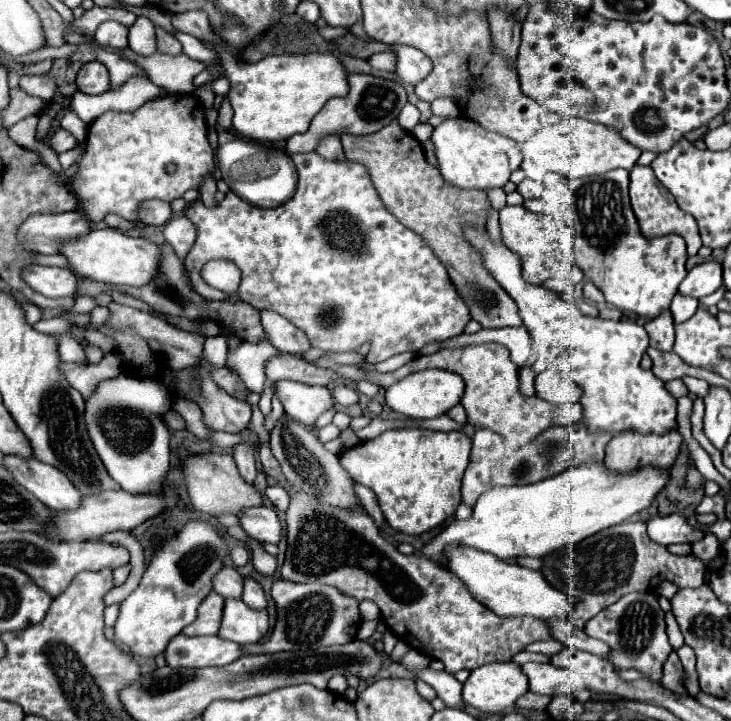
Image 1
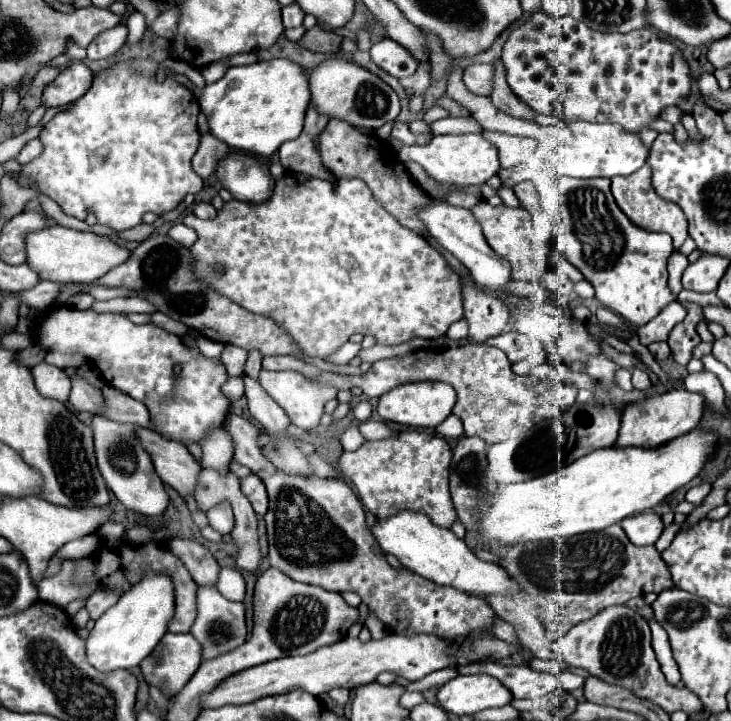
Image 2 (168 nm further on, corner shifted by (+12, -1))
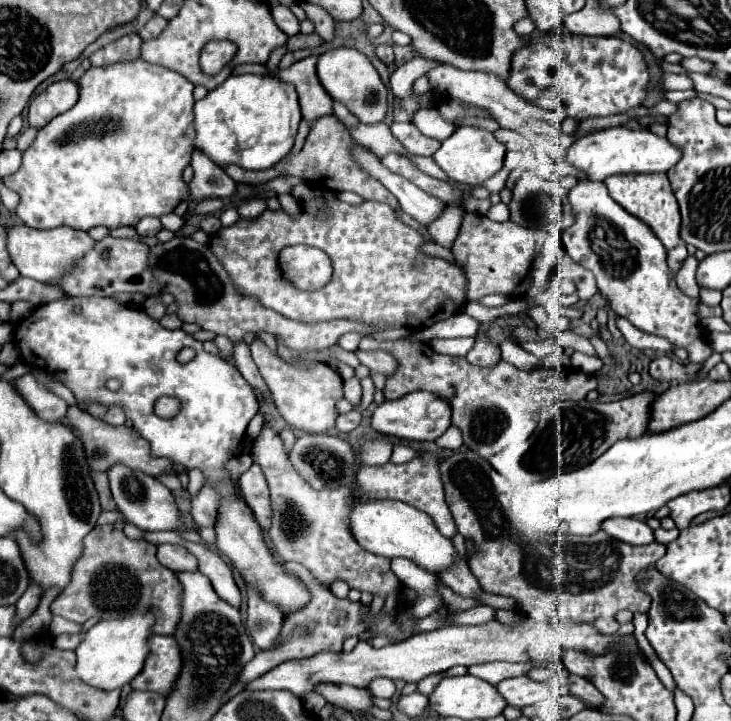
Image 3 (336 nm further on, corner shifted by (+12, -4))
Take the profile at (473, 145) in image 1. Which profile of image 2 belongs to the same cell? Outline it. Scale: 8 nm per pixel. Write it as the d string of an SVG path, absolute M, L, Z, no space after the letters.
M482 134L432 136L430 144L426 144L426 146L404 146L398 156L402 162L406 162L406 158L414 158L432 178L436 178L440 182L458 184L458 186L470 186L470 184L482 186L500 168L496 146L490 144Z

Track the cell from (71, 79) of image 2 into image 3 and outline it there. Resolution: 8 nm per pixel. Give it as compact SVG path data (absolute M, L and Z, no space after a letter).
M58 81L52 83L46 91L42 91L28 109L28 123L32 127L44 127L50 119L54 119L56 115L72 109L78 103L78 95L80 93L80 85L78 81Z

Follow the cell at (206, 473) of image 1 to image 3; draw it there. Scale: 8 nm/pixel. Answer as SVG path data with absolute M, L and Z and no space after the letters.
M68 407L66 413L66 421L72 429L78 429L78 437L84 441L84 449L86 449L86 457L88 457L88 465L94 471L106 471L108 467L112 467L114 463L124 463L130 469L140 469L142 473L148 473L152 477L160 477L160 475L168 475L172 473L172 461L168 457L154 457L150 451L150 445L144 437L140 437L140 433L136 433L134 427L130 425L108 425L96 417L92 417L90 413L74 407Z

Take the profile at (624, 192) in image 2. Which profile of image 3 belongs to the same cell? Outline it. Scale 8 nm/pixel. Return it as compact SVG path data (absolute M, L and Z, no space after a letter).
M632 173L628 177L608 177L608 181L604 183L610 189L610 195L614 197L614 201L620 203L630 215L646 223L668 251L682 245L680 211L678 211L678 203L676 203L676 197L672 193L666 173L640 173L640 175Z

